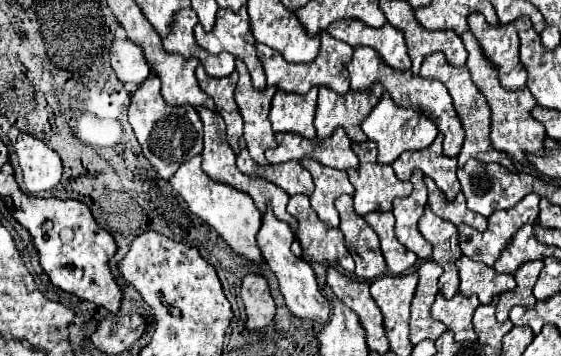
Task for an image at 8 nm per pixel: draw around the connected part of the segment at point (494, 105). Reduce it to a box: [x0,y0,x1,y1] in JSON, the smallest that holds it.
[461,33,545,169]

